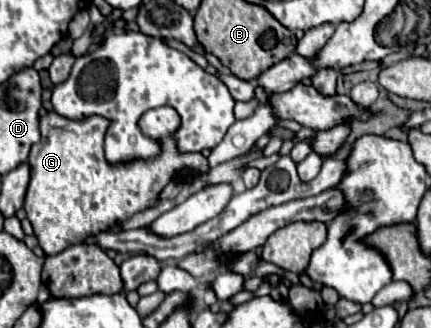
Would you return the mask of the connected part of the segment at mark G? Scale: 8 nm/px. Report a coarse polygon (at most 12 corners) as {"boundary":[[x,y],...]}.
{"boundary":[[147,110],[155,158],[109,164],[103,116],[49,112],[25,210],[47,256],[155,206],[183,168],[181,118]]}

